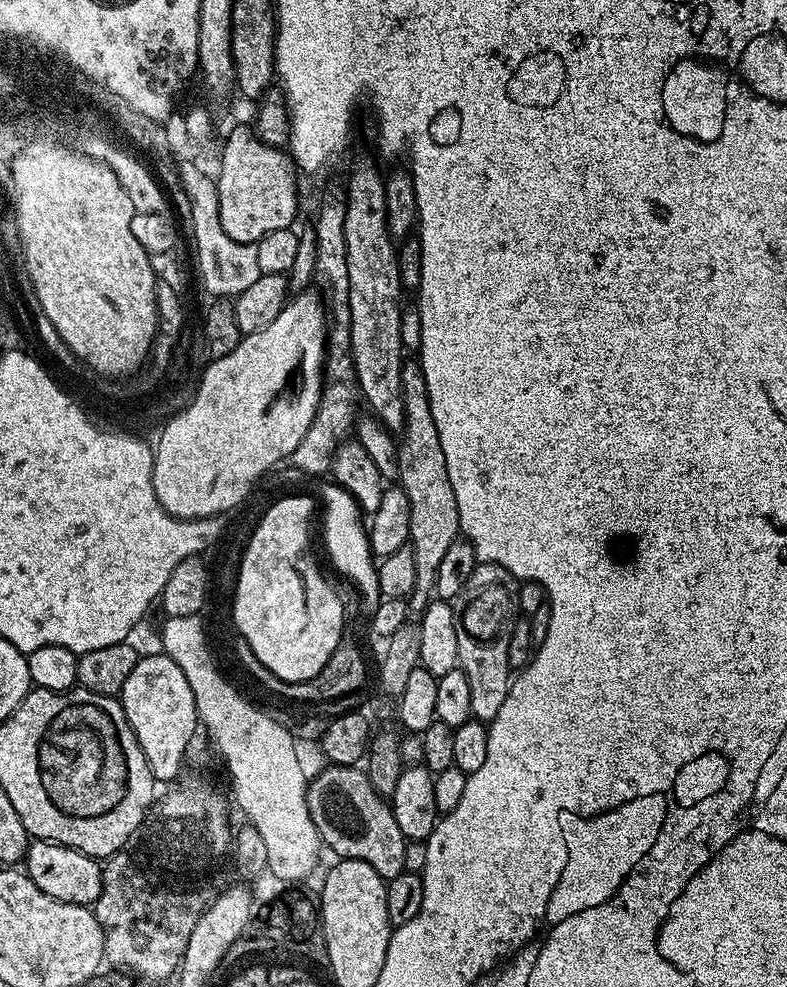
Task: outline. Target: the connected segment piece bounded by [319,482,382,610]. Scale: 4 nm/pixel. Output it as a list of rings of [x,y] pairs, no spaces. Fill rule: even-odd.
[[[328,482],[328,485],[321,490],[320,496],[322,512],[324,508],[324,548],[328,551],[333,566],[346,579],[356,583],[356,588],[360,591],[365,606],[368,607],[368,610],[373,610],[379,607],[382,597],[376,573],[378,564],[373,557],[372,547],[368,545],[368,528],[365,517],[360,507],[357,506],[355,498],[335,482]],[[322,499],[324,499],[324,504]]]

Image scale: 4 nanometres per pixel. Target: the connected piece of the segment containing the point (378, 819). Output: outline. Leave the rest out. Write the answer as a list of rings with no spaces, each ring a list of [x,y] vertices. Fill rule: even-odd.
[[[327,765],[313,778],[315,779],[311,779],[305,789],[307,809],[310,810],[311,821],[319,832],[321,843],[336,853],[334,855],[339,859],[366,862],[377,870],[386,882],[403,872],[407,840],[394,819],[391,805],[372,788],[365,771],[353,765]]]

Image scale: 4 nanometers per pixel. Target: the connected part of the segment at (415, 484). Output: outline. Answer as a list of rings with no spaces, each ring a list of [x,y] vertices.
[[[405,367],[401,374],[401,382],[404,396],[404,427],[398,440],[398,484],[404,489],[410,502],[408,538],[416,568],[410,608],[413,613],[419,614],[430,603],[430,597],[435,593],[435,578],[438,577],[442,558],[445,557],[450,544],[461,535],[461,530],[458,502],[454,502],[454,486],[450,486],[450,474],[446,471],[446,454],[442,454],[442,438],[438,438],[438,426],[434,426],[434,418],[430,414],[428,391],[419,367]]]

